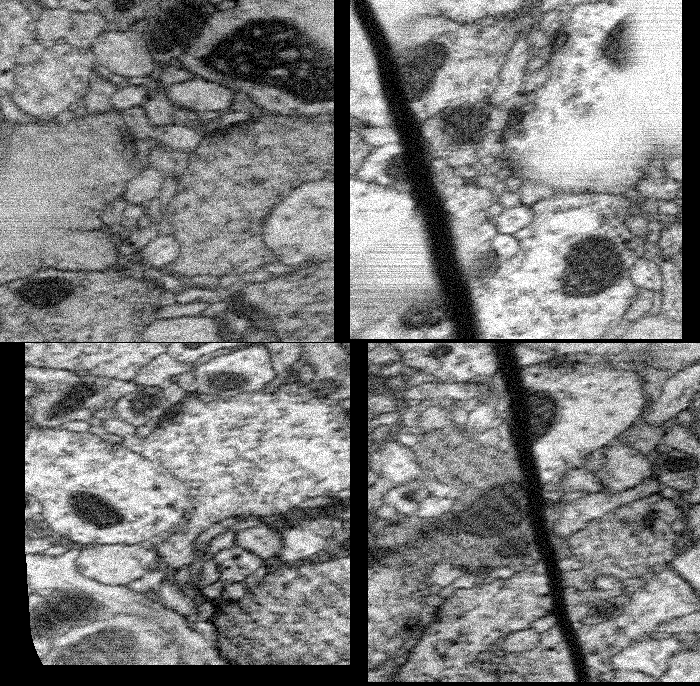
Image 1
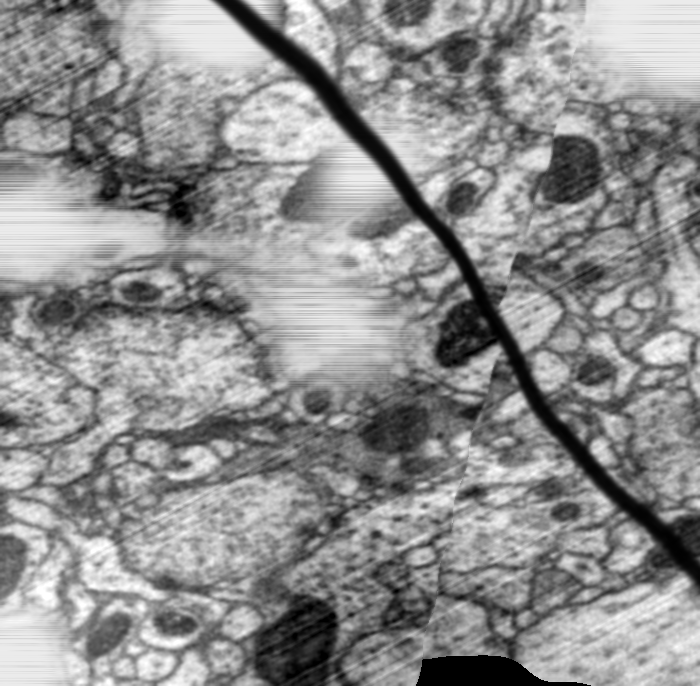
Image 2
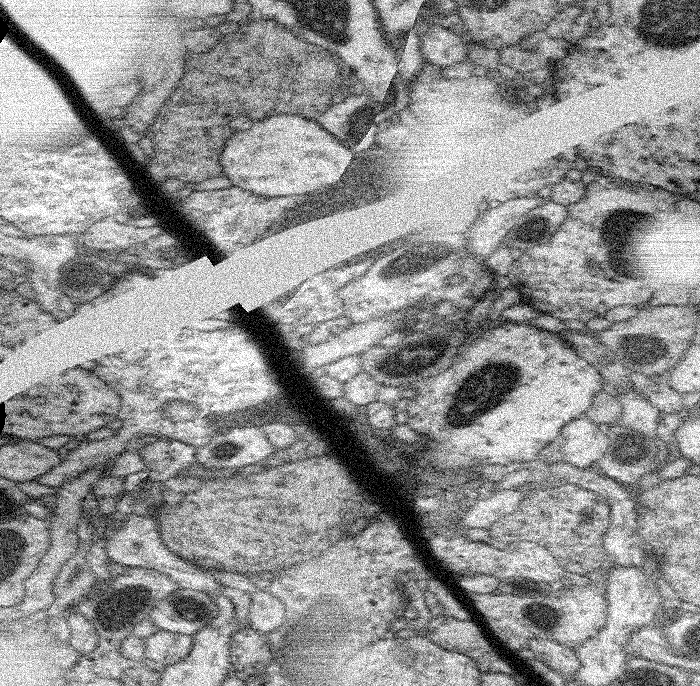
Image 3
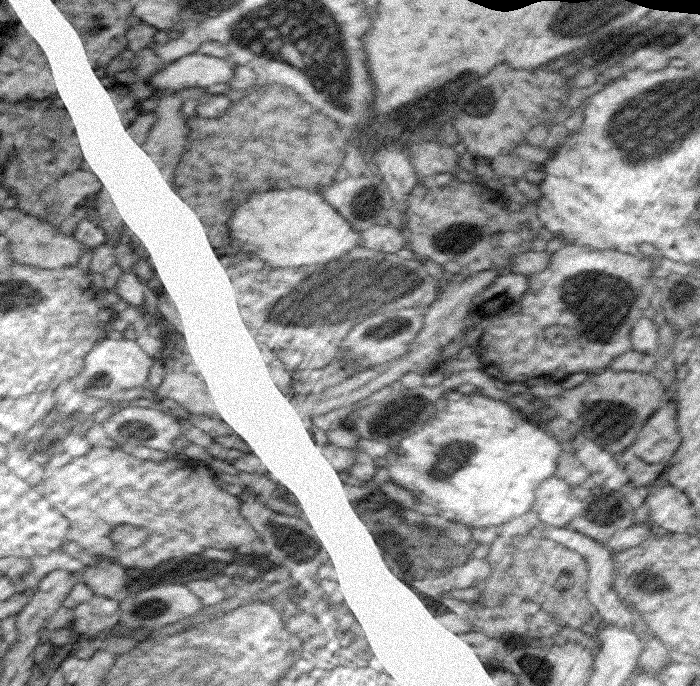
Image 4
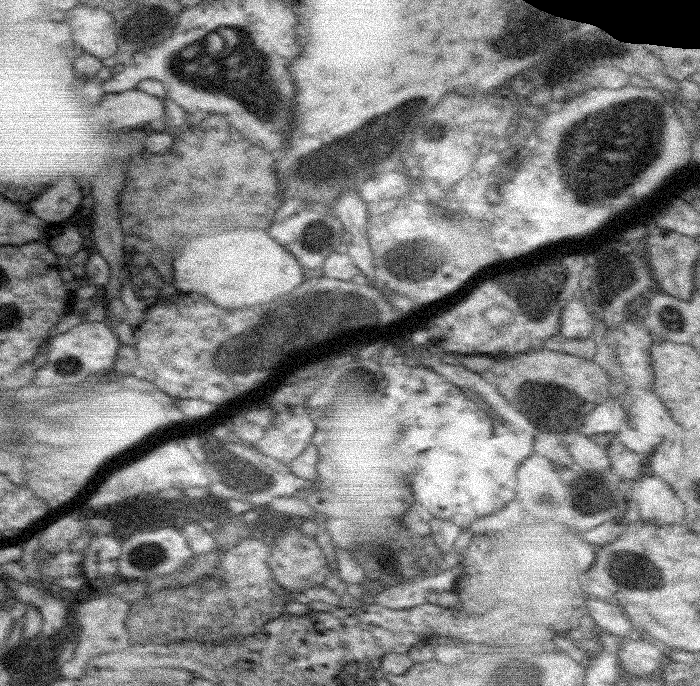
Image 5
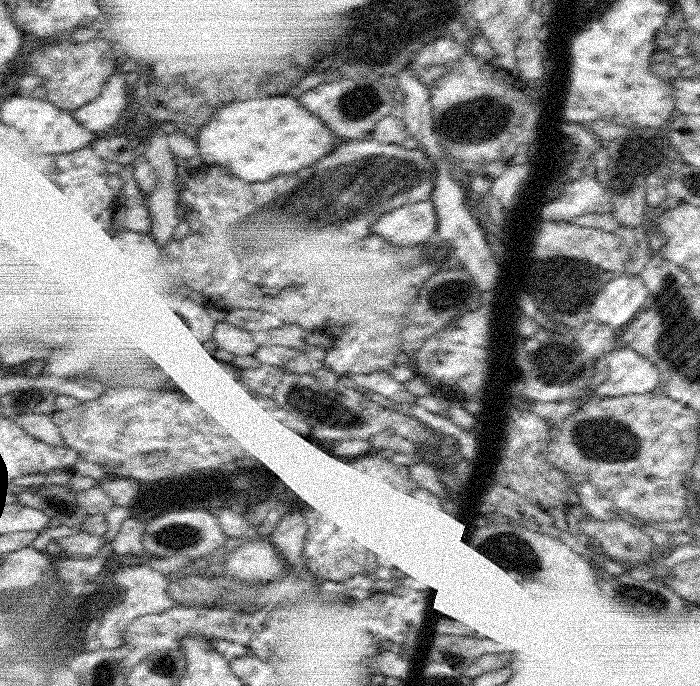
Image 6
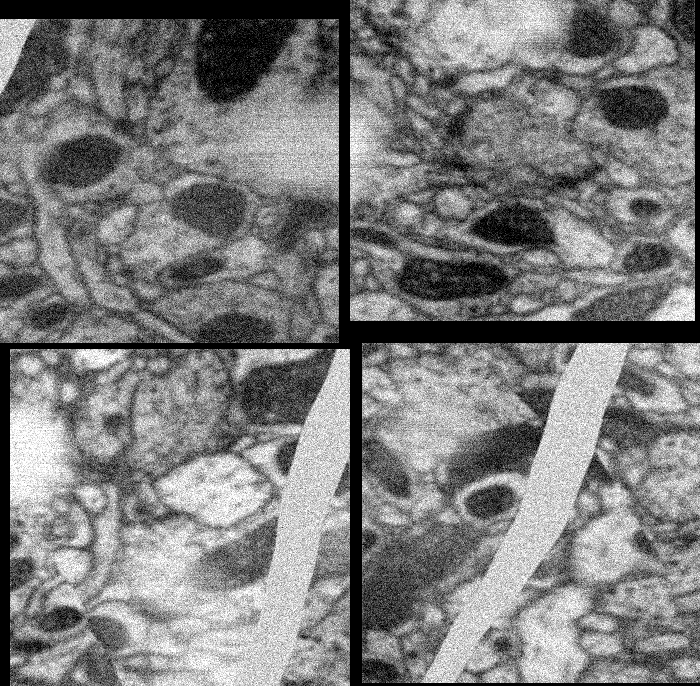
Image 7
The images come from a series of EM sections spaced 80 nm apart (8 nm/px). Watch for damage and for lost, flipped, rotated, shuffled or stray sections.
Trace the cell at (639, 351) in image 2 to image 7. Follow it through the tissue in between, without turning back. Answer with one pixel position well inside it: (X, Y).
(654, 47)

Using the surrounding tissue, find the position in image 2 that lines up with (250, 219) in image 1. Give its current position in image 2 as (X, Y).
(210, 115)

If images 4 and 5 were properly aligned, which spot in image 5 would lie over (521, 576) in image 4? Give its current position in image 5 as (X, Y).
(503, 575)

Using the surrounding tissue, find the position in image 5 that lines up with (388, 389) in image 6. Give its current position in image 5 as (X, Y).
(308, 476)

